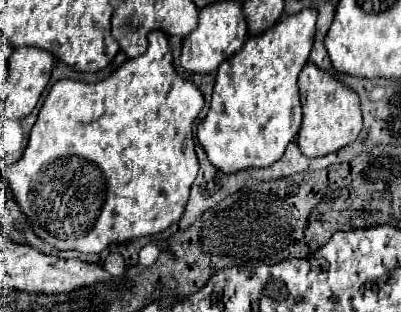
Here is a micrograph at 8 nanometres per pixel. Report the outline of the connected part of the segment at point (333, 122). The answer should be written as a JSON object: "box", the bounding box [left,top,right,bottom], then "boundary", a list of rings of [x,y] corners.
{"box":[297,62,361,158],"boundary":[[[307,62],[299,74],[301,106],[303,106],[303,124],[297,136],[297,144],[307,158],[317,158],[331,154],[347,144],[351,144],[361,132],[361,108],[357,94],[335,80],[329,72],[319,70],[313,62]]]}

